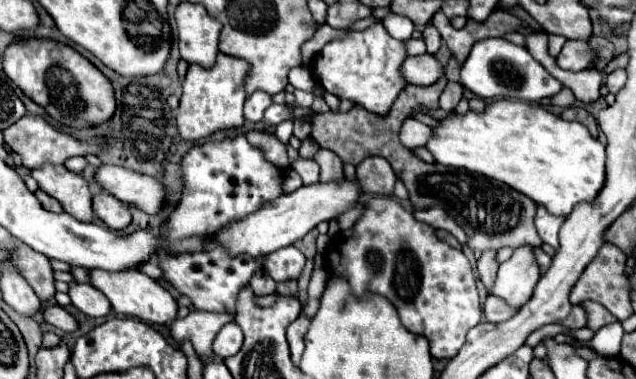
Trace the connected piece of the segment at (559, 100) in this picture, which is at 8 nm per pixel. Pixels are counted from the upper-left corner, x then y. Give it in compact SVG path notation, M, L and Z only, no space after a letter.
M561 88L561 92L559 94L555 94L553 98L551 98L551 104L553 106L561 106L561 108L567 108L567 106L573 106L573 102L575 102L575 96L573 96L573 92L569 90L569 88Z

